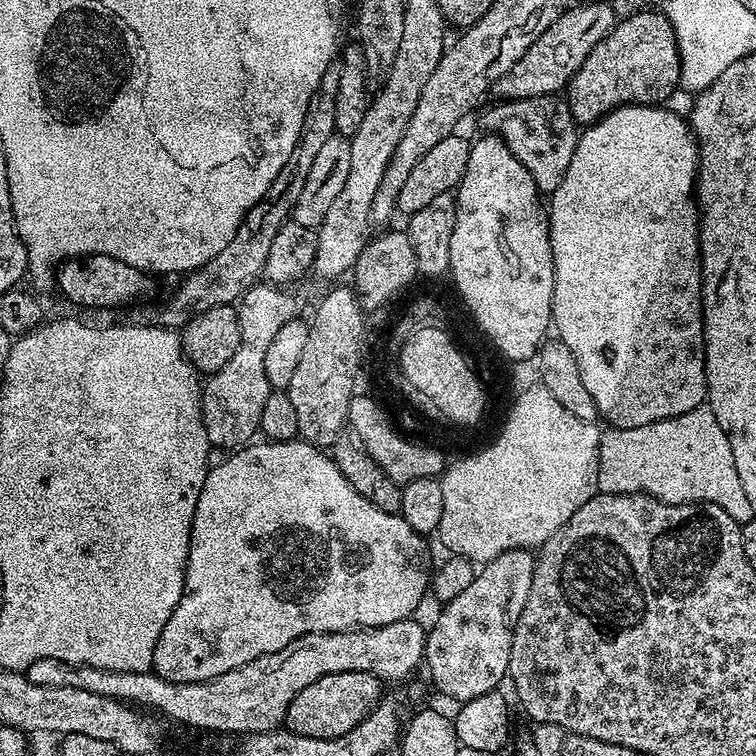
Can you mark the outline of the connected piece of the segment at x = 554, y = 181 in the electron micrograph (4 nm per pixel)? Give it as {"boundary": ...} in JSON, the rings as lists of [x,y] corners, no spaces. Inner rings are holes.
{"boundary":[[[555,95],[492,102],[484,112],[483,131],[506,142],[510,154],[514,154],[514,158],[518,158],[518,162],[526,166],[530,178],[534,178],[534,186],[541,194],[555,194],[558,186],[562,186],[566,169],[572,164],[574,150],[578,147],[578,125],[570,114],[567,99],[557,98]]]}

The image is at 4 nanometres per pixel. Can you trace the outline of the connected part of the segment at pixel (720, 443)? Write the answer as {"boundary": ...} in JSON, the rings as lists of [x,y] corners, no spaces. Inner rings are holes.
{"boundary":[[[701,406],[690,410],[686,414],[678,414],[674,418],[666,418],[654,422],[650,426],[638,426],[637,428],[613,428],[605,427],[600,433],[600,445],[598,446],[598,489],[600,492],[610,494],[634,494],[635,492],[645,492],[648,496],[658,498],[667,504],[713,504],[722,506],[730,518],[734,518],[736,523],[741,525],[754,519],[754,509],[750,506],[750,498],[746,498],[746,490],[742,490],[742,478],[738,478],[738,470],[734,466],[734,454],[730,450],[728,435],[718,426],[718,418],[714,418],[712,409]]]}

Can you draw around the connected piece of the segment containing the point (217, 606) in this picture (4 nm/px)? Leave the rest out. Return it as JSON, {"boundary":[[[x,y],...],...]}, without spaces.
{"boundary":[[[299,438],[295,440],[265,439],[264,444],[249,442],[243,448],[237,448],[225,460],[220,460],[209,467],[206,482],[202,482],[202,494],[198,494],[198,506],[194,510],[194,522],[190,534],[190,550],[188,551],[188,569],[184,579],[184,593],[170,614],[170,622],[162,630],[158,638],[158,646],[154,650],[152,667],[157,676],[166,678],[175,684],[197,684],[218,678],[232,668],[246,666],[246,662],[254,662],[254,658],[262,658],[266,654],[274,654],[299,636],[315,632],[347,632],[353,628],[377,628],[390,622],[407,620],[412,612],[430,592],[430,567],[428,568],[428,548],[424,545],[425,537],[410,526],[403,516],[378,510],[372,502],[366,502],[342,478],[336,463],[327,451],[316,448],[313,444]]]}

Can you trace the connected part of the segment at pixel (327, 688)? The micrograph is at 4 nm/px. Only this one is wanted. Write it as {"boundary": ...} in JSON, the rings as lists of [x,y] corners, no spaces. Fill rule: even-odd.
{"boundary":[[[369,672],[326,674],[326,678],[310,682],[310,686],[306,686],[306,690],[300,691],[298,698],[290,702],[290,710],[286,710],[283,727],[306,738],[338,738],[346,734],[346,730],[354,730],[358,722],[365,720],[375,710],[382,699],[380,688],[380,679]]]}

